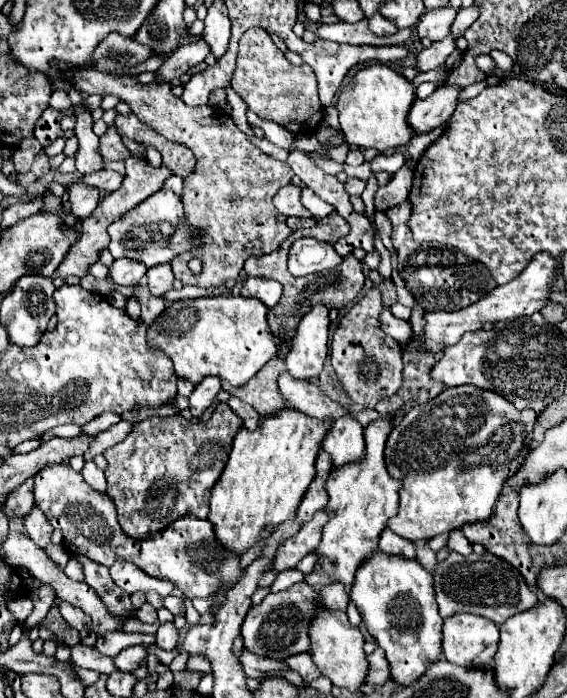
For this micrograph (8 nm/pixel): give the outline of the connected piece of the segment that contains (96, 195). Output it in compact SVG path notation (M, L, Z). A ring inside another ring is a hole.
M72 184L70 186L70 208L72 208L72 214L78 216L80 220L90 216L94 212L94 208L98 206L100 202L100 190L98 188L90 188L90 186L78 186L78 184Z

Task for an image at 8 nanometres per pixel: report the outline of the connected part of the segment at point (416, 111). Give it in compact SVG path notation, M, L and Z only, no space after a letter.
M438 86L426 100L416 98L410 108L410 124L416 132L430 132L436 126L448 122L458 106L458 96L462 88L458 86Z

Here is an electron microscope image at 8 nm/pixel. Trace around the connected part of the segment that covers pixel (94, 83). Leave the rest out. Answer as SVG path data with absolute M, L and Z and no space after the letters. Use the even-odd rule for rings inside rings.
M78 70L74 74L78 90L86 94L114 94L126 102L132 112L162 134L166 140L188 146L196 156L194 172L184 180L184 216L186 224L202 238L202 246L174 258L172 270L184 284L210 288L236 284L236 278L250 256L264 256L274 250L292 234L286 218L272 204L272 196L286 184L290 184L294 172L286 162L264 154L244 132L238 130L230 114L214 106L186 106L180 98L172 96L170 84L140 84L130 76L114 76L94 70ZM190 258L202 260L202 272L192 274L188 270Z

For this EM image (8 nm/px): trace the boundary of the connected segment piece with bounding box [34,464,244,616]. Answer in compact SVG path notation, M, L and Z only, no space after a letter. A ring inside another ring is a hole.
M46 466L34 476L34 482L36 506L46 514L54 528L62 530L64 544L70 550L78 550L80 554L104 566L112 566L116 560L132 562L148 576L174 582L174 586L178 586L186 598L210 598L217 594L218 602L210 612L212 616L215 616L220 604L226 600L226 592L230 590L230 586L240 582L240 578L244 576L240 554L220 544L220 540L214 536L214 526L210 526L208 520L182 516L168 528L150 534L144 540L136 540L120 530L114 500L108 498L108 494L96 492L92 486L88 486L82 474L76 472L72 466Z

